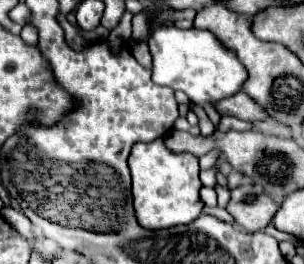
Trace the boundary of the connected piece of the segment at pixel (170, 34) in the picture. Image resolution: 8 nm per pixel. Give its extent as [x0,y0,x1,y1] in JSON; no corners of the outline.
[152,25,248,130]

